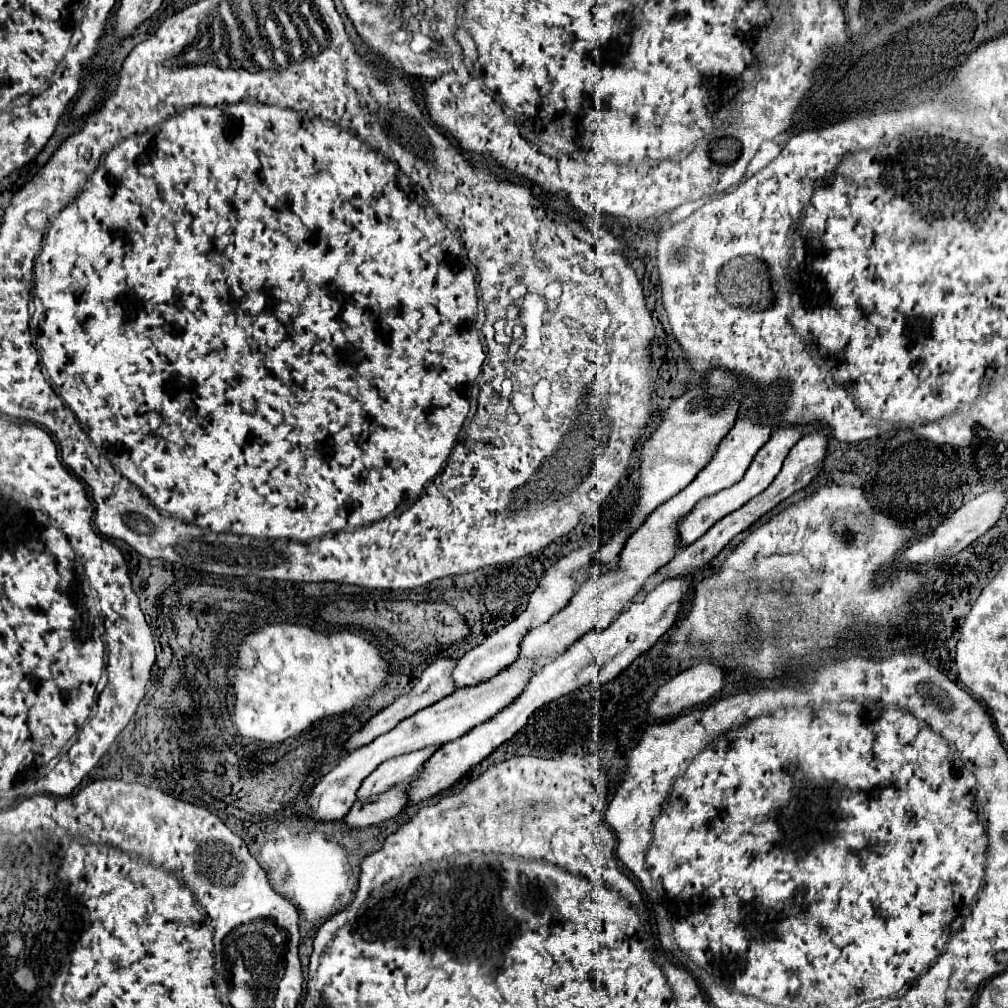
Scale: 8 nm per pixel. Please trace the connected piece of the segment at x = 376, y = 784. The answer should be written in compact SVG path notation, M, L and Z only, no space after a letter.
M423 748L419 752L409 752L403 756L397 756L395 760L387 760L383 762L371 776L367 776L357 792L359 800L373 796L373 794L381 794L383 790L387 790L393 784L399 782L407 782L411 776L415 776L415 772L419 770L419 764L423 764L423 760L427 760L427 756L431 756L431 752L435 752L435 748Z

